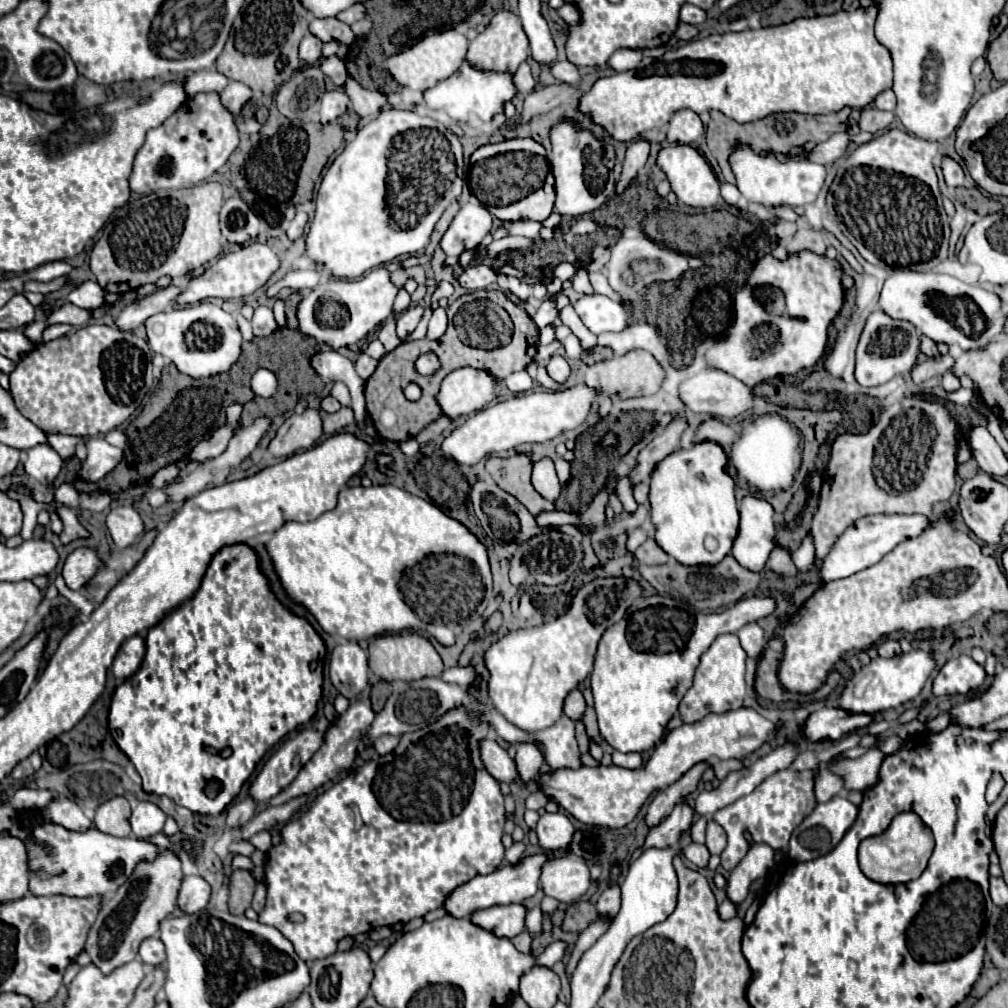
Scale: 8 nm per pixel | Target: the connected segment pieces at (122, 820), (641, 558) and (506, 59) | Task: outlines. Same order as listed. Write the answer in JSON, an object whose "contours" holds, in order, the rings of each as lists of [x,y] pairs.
{"contours":[[[[116,796],[98,806],[94,826],[110,836],[130,836],[130,804],[124,796]]],[[[648,538],[636,552],[634,552],[634,558],[640,562],[640,564],[646,564],[646,566],[658,566],[658,564],[666,564],[670,560],[670,556],[652,540]]],[[[498,10],[490,24],[476,36],[476,40],[468,46],[468,62],[482,70],[508,70],[516,72],[516,68],[528,58],[528,38],[524,34],[520,18],[510,10]]]]}

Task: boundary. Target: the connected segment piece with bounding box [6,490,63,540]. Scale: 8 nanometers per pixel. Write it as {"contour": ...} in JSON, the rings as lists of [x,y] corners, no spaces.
{"contour":[[[6,490],[6,494],[11,498],[16,499],[20,503],[22,512],[24,514],[20,535],[24,540],[29,540],[33,537],[34,529],[38,525],[37,516],[40,510],[56,510],[63,506],[56,500],[53,500],[48,504],[38,503],[28,495],[13,490]]]}

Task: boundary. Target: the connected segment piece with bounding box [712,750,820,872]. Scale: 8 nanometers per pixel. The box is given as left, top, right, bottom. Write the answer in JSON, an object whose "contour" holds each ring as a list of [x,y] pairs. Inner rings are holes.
{"contour":[[[804,750],[790,768],[780,770],[778,774],[772,774],[766,778],[752,794],[738,798],[738,802],[732,802],[730,806],[718,810],[712,818],[726,830],[728,834],[728,844],[724,848],[722,856],[722,868],[726,872],[732,872],[738,862],[746,856],[750,850],[750,842],[744,838],[744,830],[748,828],[752,834],[752,840],[756,844],[768,844],[770,848],[776,850],[786,850],[788,840],[794,832],[794,828],[808,816],[812,814],[816,806],[816,796],[814,796],[814,780],[818,774],[818,756],[814,750]]]}

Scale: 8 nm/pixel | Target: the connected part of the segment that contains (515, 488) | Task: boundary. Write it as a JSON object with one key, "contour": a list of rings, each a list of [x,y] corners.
{"contour":[[[518,454],[514,458],[488,458],[486,460],[486,472],[490,478],[508,494],[518,498],[532,516],[538,516],[540,512],[552,512],[554,504],[544,500],[540,494],[530,484],[530,472],[532,472],[532,462],[528,456]]]}

